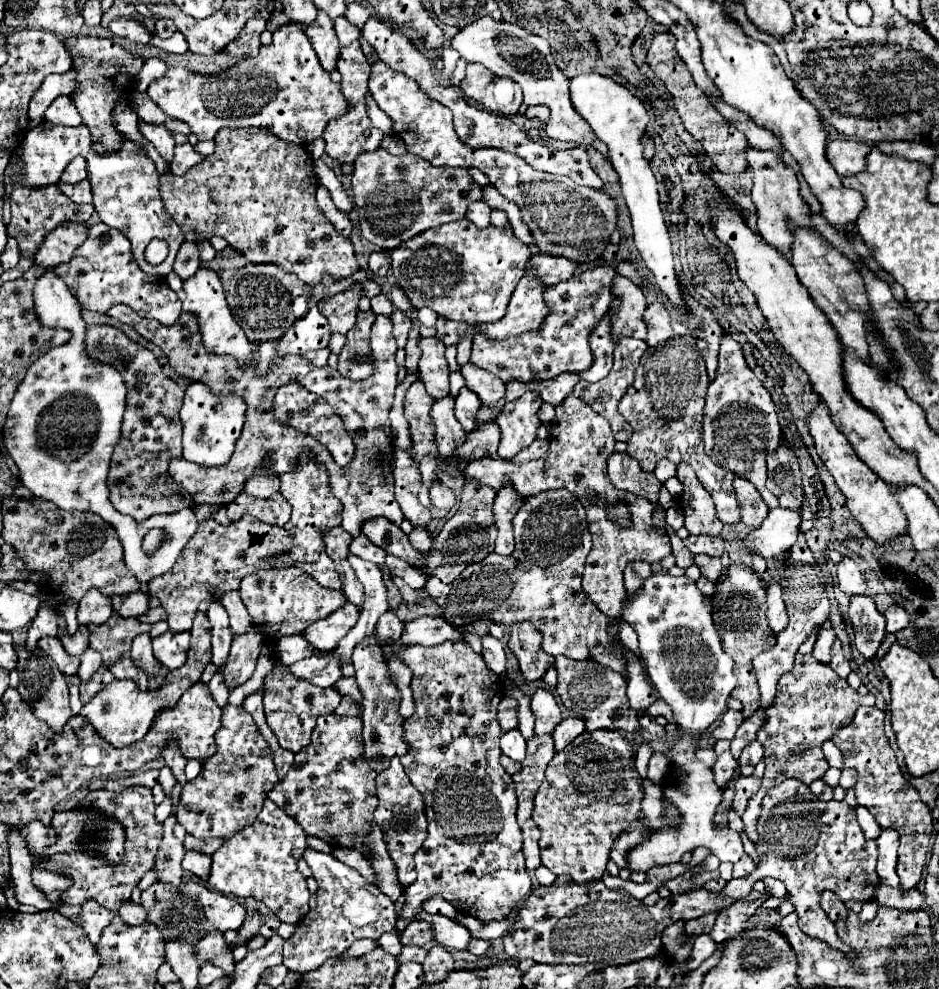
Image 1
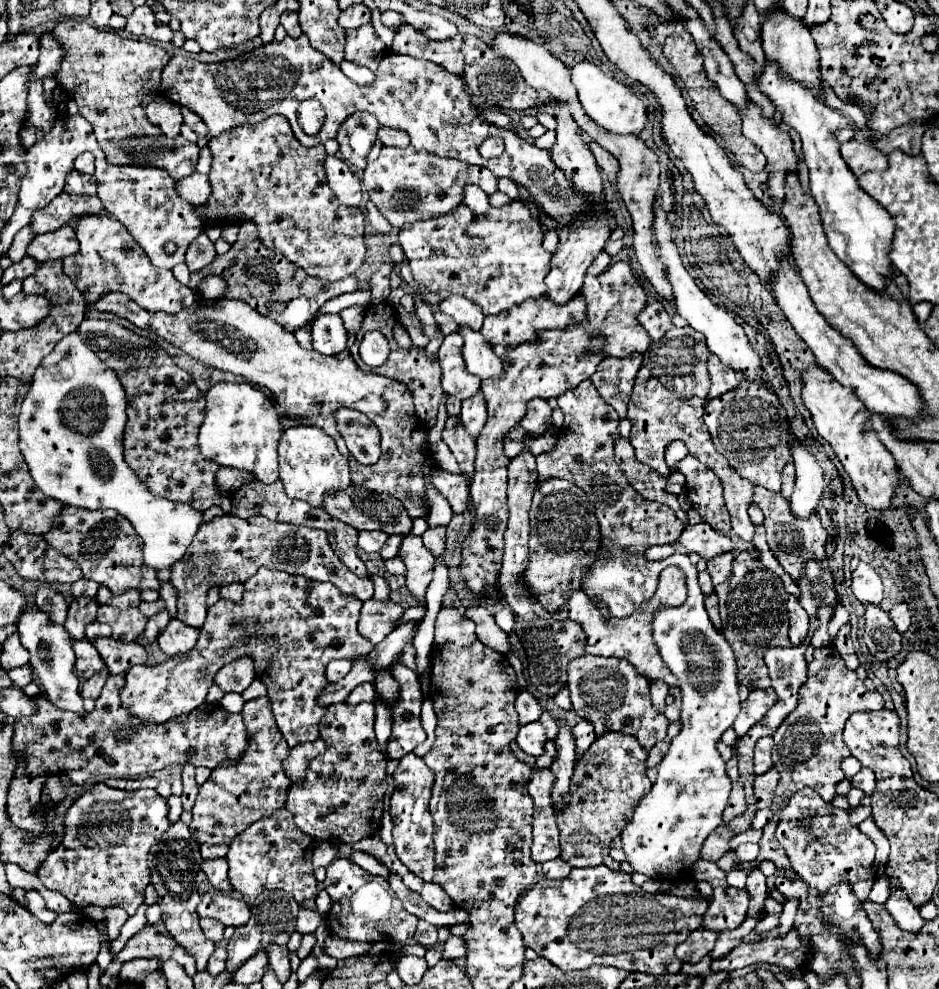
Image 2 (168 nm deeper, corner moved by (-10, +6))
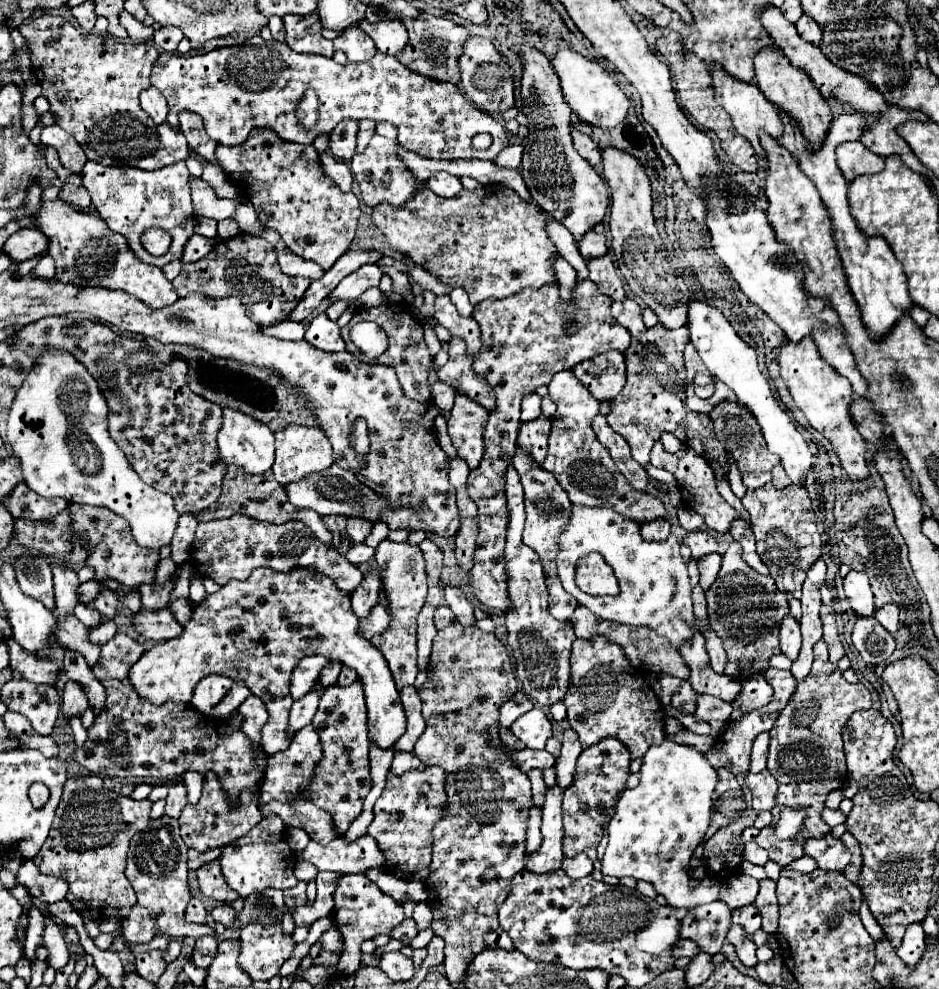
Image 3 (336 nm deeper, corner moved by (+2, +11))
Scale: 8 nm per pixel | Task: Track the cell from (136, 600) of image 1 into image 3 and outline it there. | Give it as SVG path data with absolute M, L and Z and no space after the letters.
M92 579L92 581L86 581L86 583L82 583L82 585L78 587L78 597L80 597L82 603L88 603L90 599L96 599L96 597L98 597L98 591L100 591L100 589L102 589L102 585L96 583L94 579Z

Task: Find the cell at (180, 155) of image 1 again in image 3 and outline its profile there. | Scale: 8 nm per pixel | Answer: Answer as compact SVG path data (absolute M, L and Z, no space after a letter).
M40 15L20 25L30 47L32 73L50 101L56 123L74 135L88 159L100 165L162 169L188 157L188 143L168 123L156 125L140 109L138 95L150 87L150 71L160 51L148 43L120 43L110 35L82 33L68 19Z

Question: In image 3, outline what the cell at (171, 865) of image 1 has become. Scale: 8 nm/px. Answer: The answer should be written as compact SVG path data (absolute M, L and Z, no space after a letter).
M160 817L146 827L146 831L140 831L130 841L130 855L126 865L126 877L130 879L138 905L146 907L150 915L154 917L158 929L172 939L183 940L186 937L199 939L203 936L215 935L215 929L207 924L188 923L184 919L184 909L190 901L188 891L188 847L180 837L178 821L170 817Z

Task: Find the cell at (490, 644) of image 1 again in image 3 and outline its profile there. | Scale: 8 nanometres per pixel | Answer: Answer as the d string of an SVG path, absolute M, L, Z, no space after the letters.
M444 587L444 591L446 591L446 603L448 603L448 607L454 611L456 619L458 619L462 625L466 625L466 627L476 625L472 601L470 601L458 587Z

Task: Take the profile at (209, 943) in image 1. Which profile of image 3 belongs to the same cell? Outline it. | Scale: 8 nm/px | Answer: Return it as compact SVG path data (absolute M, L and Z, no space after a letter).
M190 899L188 907L186 907L186 921L192 921L192 923L208 923L208 911L204 909L202 901L200 899Z

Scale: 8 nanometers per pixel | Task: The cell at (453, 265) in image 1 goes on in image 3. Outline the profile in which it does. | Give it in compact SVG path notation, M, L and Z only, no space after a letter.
M494 185L480 187L476 191L464 189L454 199L444 199L440 195L434 195L430 189L422 189L406 203L404 209L386 203L374 207L372 219L394 251L406 255L412 259L412 263L422 265L442 283L462 287L468 293L472 305L478 305L486 299L504 299L526 287L540 289L544 283L556 281L550 259L558 251L544 231L546 213L540 213L538 207L520 199L514 189Z

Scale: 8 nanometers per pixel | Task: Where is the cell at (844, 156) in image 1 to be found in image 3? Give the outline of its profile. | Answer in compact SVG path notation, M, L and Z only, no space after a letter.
M846 141L836 147L836 161L842 175L852 181L858 175L878 173L884 169L884 159L868 151L860 141Z

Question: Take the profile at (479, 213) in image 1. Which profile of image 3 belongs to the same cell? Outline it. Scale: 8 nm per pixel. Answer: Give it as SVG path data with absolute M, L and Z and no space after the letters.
M436 173L428 179L428 187L440 195L440 197L452 197L452 195L460 195L462 191L462 183L458 177L450 175L450 173Z

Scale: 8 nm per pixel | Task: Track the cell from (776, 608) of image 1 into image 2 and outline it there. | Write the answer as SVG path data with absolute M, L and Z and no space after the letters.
M790 596L790 600L788 600L788 616L790 616L790 642L794 646L798 646L808 636L810 618L794 596Z

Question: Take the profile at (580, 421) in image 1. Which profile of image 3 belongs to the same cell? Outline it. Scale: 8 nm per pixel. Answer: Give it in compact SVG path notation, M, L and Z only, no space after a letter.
M560 371L554 375L552 383L548 385L548 395L558 409L552 415L548 455L540 467L558 479L558 483L570 495L572 503L582 503L586 507L606 507L624 513L628 519L634 519L640 525L666 519L664 503L652 493L640 493L632 489L632 485L616 469L608 449L596 439L592 431L592 419L600 413L600 401L588 393L588 389L574 377L574 373Z

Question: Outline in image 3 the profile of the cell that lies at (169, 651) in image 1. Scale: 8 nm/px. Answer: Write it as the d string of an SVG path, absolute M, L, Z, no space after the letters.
M168 609L138 611L134 615L134 627L144 639L152 641L168 641L182 633L182 625L174 619Z

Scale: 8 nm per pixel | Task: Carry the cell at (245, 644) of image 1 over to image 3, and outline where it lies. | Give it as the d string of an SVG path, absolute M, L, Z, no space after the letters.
M208 675L204 677L196 689L194 689L194 697L192 697L192 705L202 711L204 715L210 713L210 709L230 691L232 687L232 679L226 679L224 675Z

